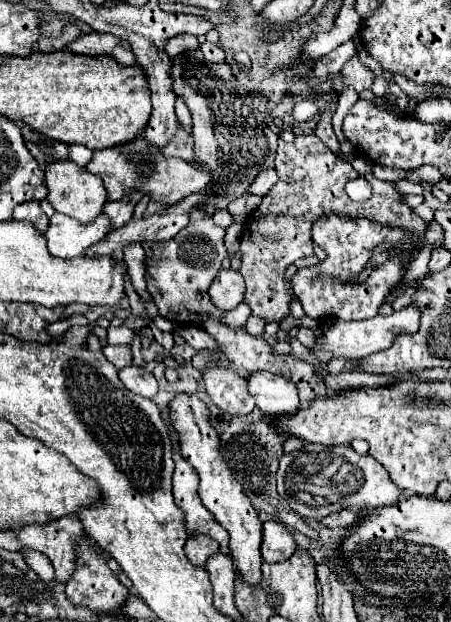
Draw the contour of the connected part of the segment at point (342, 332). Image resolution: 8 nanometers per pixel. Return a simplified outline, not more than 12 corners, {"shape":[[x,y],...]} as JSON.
{"shape":[[419,309],[327,321],[311,353],[361,359],[419,329]]}

